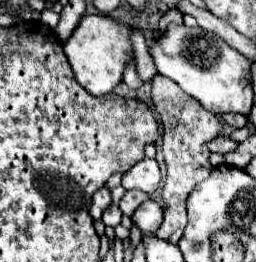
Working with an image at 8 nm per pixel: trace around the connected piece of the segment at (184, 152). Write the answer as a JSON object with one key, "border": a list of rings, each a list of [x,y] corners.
{"border":[[[156,75],[152,79],[152,101],[154,101],[154,107],[160,113],[162,125],[164,125],[162,155],[164,155],[166,169],[168,169],[166,185],[162,191],[162,199],[166,203],[166,213],[164,213],[164,221],[162,221],[160,229],[156,231],[156,235],[170,243],[178,243],[188,221],[186,209],[188,195],[194,189],[196,181],[204,181],[212,171],[212,165],[208,161],[210,151],[206,149],[206,143],[222,133],[222,121],[214,113],[206,111],[202,107],[202,103],[198,103],[194,97],[186,95],[172,79],[166,79],[162,75]]]}

